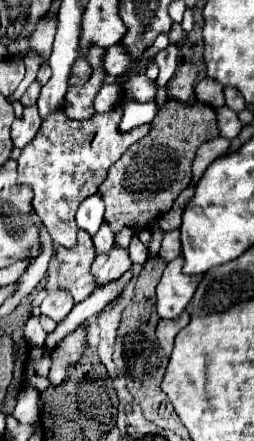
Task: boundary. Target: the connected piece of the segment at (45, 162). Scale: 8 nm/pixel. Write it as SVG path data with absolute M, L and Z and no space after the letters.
M120 106L104 114L94 114L94 118L88 120L70 120L58 110L42 122L36 138L26 148L22 148L18 158L18 184L28 184L32 188L32 206L48 228L54 244L74 248L78 232L74 214L78 204L98 190L106 178L108 168L126 152L126 148L146 136L148 124L120 132L120 118Z

